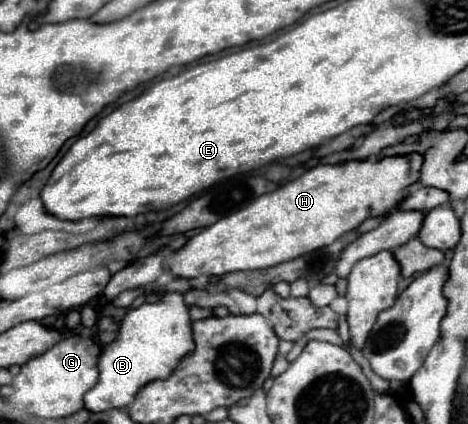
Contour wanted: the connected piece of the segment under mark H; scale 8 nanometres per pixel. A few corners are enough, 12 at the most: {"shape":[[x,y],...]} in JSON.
{"shape":[[421,156],[319,164],[165,256],[267,270],[393,212]]}

